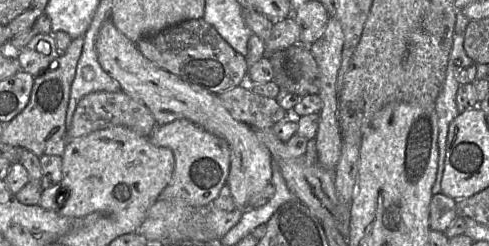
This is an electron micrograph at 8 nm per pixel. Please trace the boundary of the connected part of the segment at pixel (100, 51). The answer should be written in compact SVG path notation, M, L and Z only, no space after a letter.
M111 18L100 28L95 48L104 71L119 83L122 91L140 101L151 111L158 126L186 119L227 142L231 152L227 185L237 209L249 208L250 198L269 185L272 177L271 155L260 141L255 129L235 120L223 106L218 94L192 88L178 76L146 59L137 44L122 34Z

